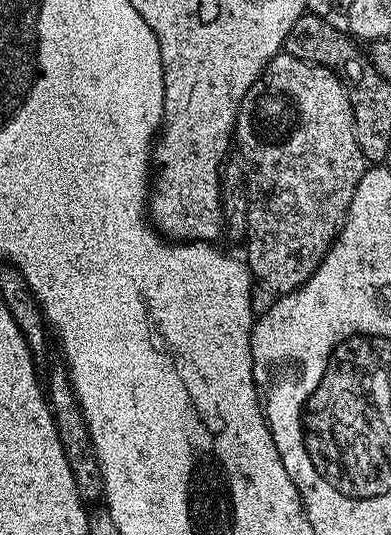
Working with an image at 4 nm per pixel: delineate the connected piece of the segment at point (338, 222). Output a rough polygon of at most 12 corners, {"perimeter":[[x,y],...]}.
{"perimeter":[[280,54],[247,89],[247,262],[319,269],[367,170],[340,75]]}

